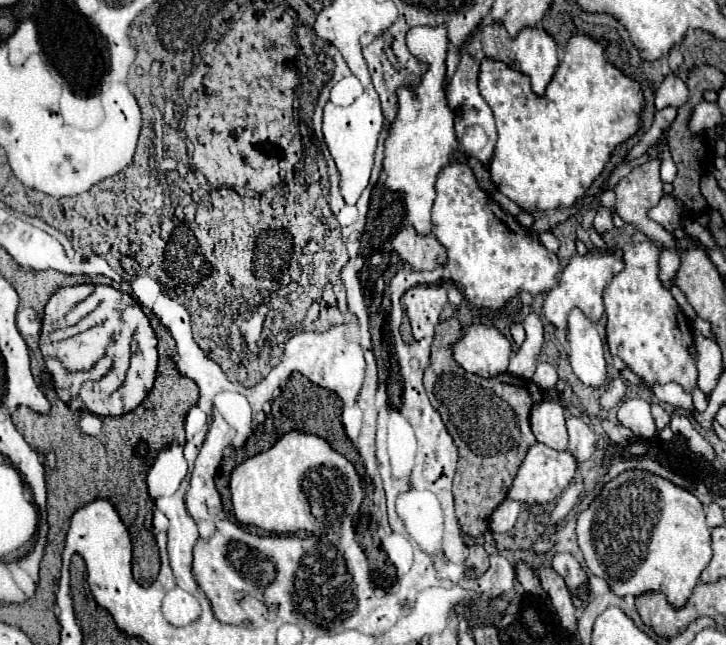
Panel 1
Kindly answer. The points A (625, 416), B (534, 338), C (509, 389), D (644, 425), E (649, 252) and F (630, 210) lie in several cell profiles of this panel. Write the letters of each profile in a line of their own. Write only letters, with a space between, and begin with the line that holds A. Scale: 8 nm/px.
A D
B
C
E
F

